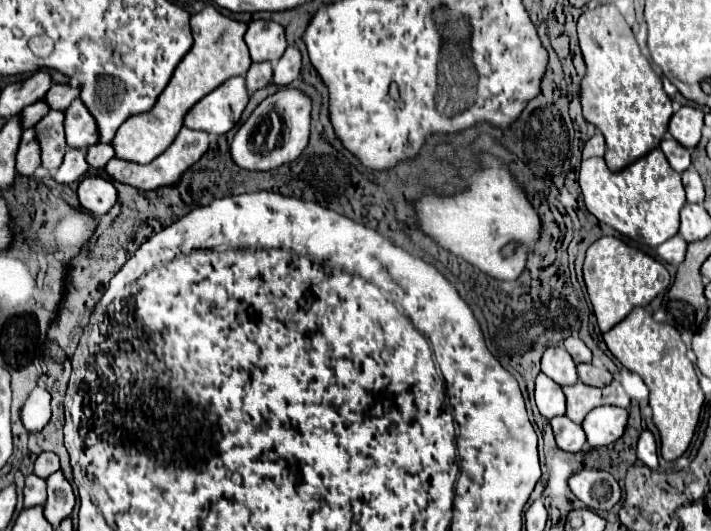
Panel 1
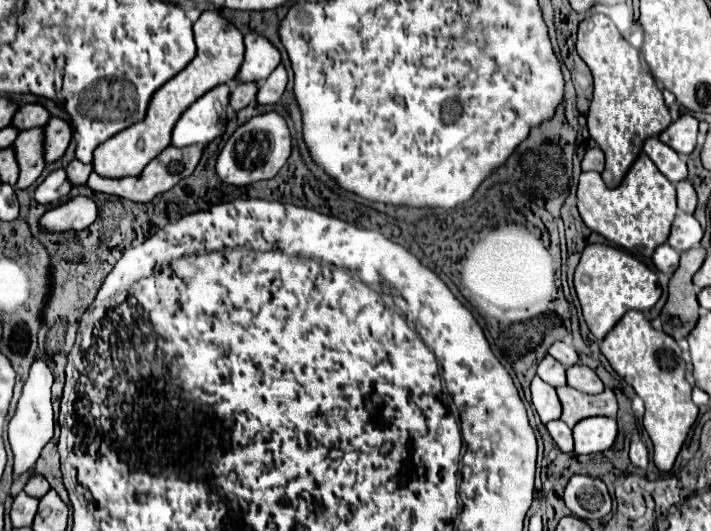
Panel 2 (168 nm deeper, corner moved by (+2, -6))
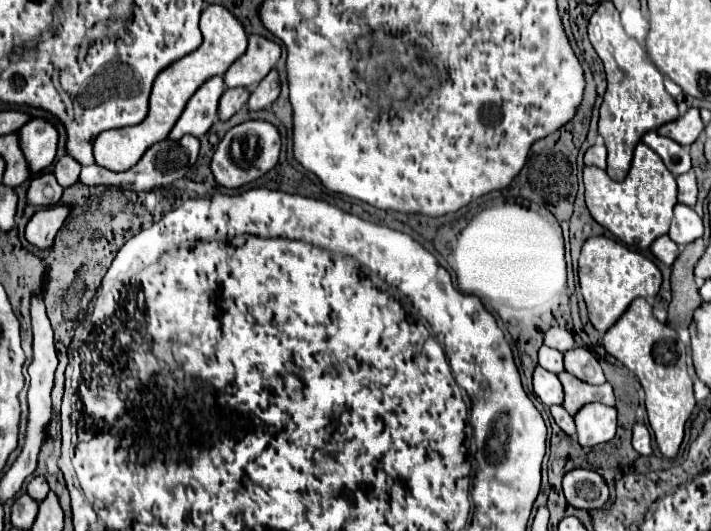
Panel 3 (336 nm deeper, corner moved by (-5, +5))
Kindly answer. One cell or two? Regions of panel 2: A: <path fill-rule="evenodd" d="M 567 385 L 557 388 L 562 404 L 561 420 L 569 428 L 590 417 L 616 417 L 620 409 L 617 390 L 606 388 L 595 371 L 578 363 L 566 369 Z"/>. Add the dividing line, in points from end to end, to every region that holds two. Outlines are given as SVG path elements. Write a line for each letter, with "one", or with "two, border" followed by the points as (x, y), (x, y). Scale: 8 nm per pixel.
A: two, border (567, 385), (591, 394), (599, 393), (605, 388)

